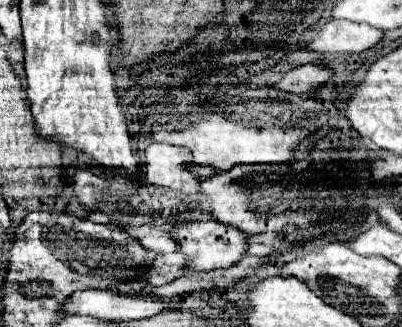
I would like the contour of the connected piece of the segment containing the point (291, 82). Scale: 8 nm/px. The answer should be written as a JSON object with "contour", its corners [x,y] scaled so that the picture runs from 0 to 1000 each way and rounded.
{"contour":[[[759,196],[759,202],[739,202],[714,214],[699,245],[689,257],[679,257],[674,269],[684,275],[704,275],[704,281],[729,281],[729,287],[764,287],[779,269],[789,269],[794,257],[813,257],[823,239],[823,220],[803,202],[789,196]]]}

